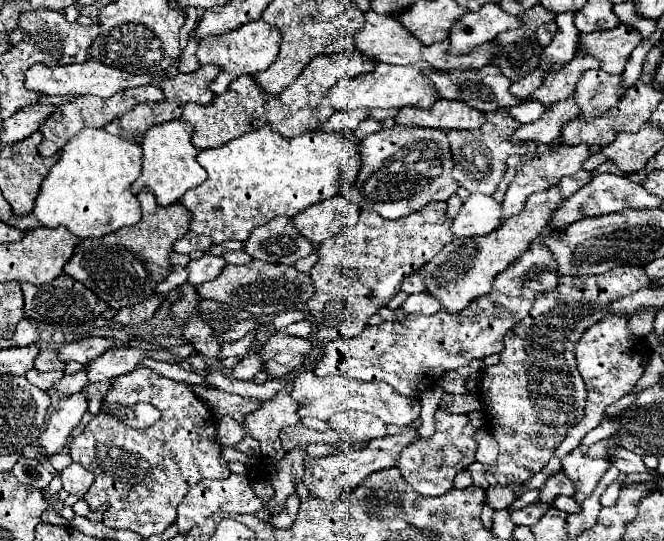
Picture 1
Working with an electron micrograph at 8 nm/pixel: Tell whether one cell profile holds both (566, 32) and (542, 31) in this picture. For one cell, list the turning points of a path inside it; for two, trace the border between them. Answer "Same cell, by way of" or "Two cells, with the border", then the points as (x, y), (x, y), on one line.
Two cells, with the border (544, 47), (547, 47), (551, 43), (551, 40), (553, 39), (555, 32), (557, 32), (557, 23), (554, 21)

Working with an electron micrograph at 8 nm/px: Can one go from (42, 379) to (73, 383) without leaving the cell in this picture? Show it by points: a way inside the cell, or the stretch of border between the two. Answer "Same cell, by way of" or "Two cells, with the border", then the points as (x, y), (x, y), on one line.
Two cells, with the border (52, 392), (54, 385), (59, 380), (63, 379), (64, 374)

